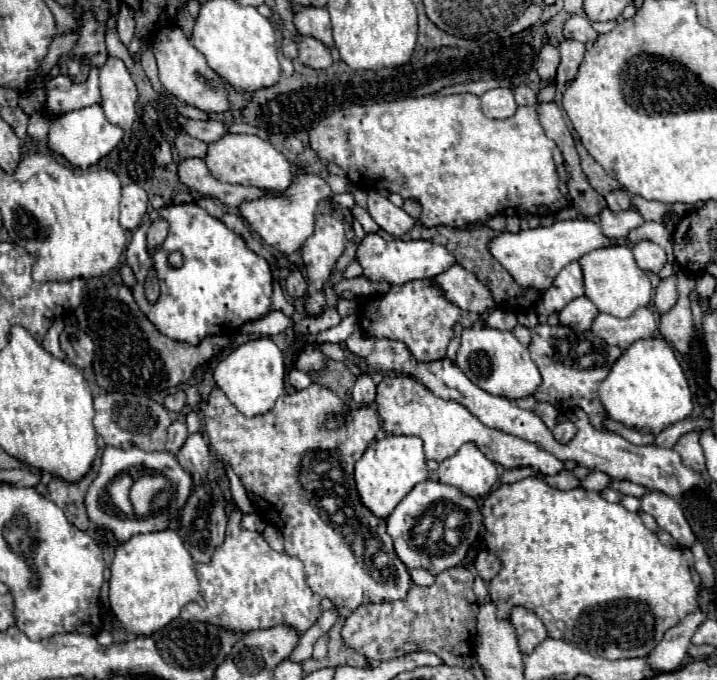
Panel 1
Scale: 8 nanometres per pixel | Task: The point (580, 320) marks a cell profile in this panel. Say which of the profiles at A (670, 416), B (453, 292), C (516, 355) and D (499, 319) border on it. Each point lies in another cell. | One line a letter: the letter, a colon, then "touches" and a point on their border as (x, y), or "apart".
A: apart
B: apart
C: apart
D: apart

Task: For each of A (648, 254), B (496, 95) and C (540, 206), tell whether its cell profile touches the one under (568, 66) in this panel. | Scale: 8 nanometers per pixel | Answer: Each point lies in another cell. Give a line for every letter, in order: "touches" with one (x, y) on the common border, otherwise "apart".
A: apart
B: apart
C: apart

